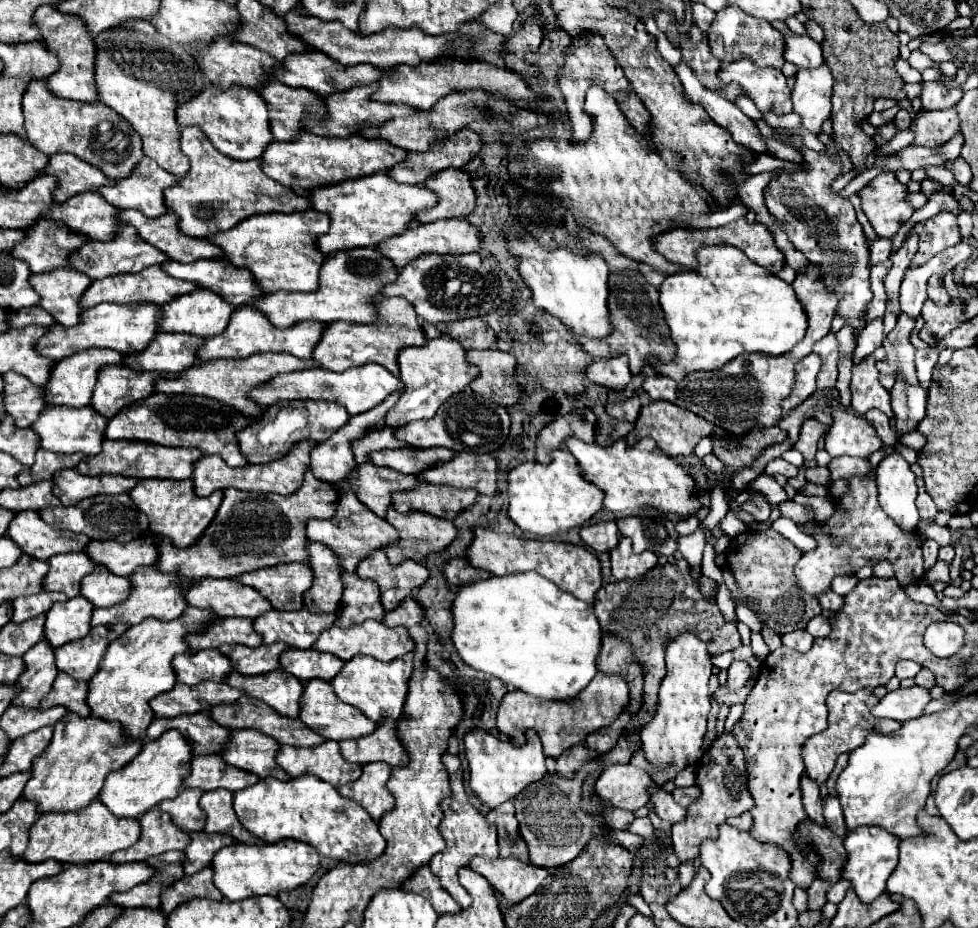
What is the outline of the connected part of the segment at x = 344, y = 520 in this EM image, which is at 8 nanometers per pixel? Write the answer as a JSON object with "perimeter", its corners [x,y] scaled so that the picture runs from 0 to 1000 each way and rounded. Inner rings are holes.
{"perimeter":[[[354,529],[352,536],[348,536],[344,555],[339,559],[317,559],[315,561],[313,579],[315,579],[315,583],[325,583],[325,585],[333,587],[337,594],[342,594],[346,598],[350,613],[362,617],[368,602],[378,598],[378,594],[405,583],[407,574],[395,559],[384,557],[370,542],[366,542],[366,538],[364,538],[364,533],[360,533],[360,529]]]}

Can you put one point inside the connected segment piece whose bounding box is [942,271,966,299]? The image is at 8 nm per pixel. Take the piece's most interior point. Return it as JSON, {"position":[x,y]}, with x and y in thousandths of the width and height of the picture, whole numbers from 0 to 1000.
{"position":[976,313]}

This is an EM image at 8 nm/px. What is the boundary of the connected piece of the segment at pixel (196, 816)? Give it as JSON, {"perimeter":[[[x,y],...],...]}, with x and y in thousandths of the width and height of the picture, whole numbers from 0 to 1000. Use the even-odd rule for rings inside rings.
{"perimeter":[[[184,850],[182,859],[166,863],[162,872],[172,876],[176,885],[186,895],[207,895],[211,878],[207,878],[207,872],[202,870],[202,861],[207,859],[204,850]]]}

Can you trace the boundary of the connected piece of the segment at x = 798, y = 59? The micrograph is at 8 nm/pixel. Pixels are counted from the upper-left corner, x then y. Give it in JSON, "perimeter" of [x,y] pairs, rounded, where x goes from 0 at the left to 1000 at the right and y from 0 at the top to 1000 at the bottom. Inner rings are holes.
{"perimeter":[[[800,36],[802,38],[802,66],[808,66],[816,72],[836,72],[840,64],[838,48],[826,40],[826,38],[814,38],[814,36]]]}

